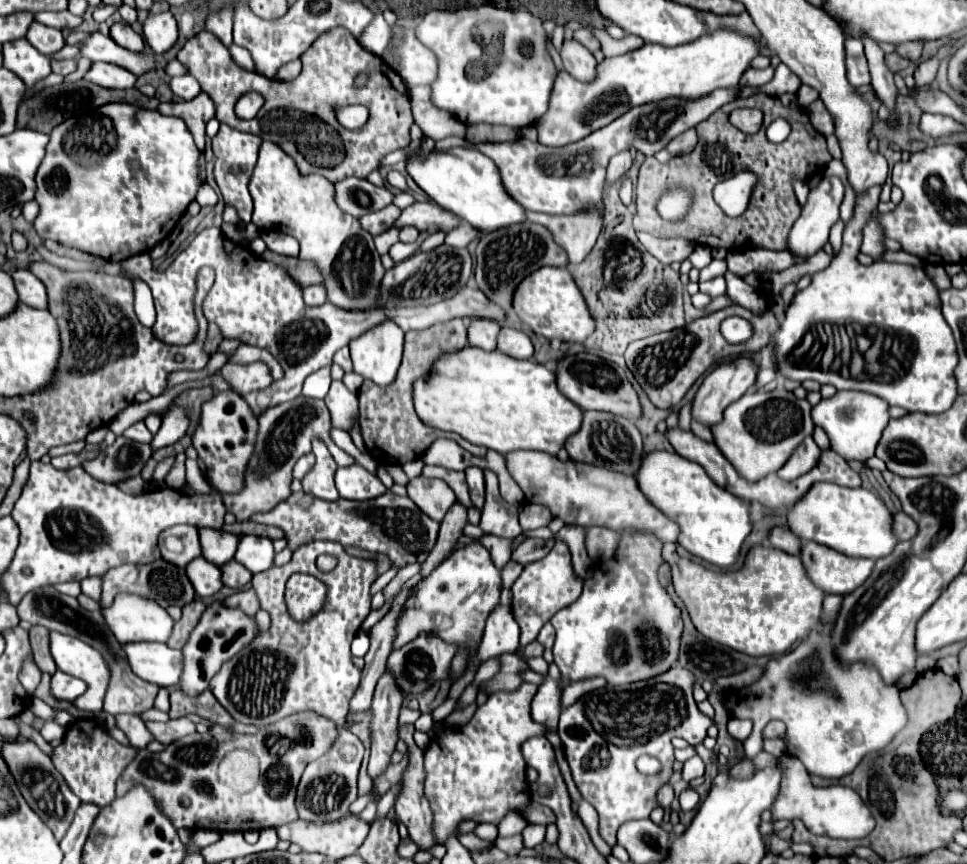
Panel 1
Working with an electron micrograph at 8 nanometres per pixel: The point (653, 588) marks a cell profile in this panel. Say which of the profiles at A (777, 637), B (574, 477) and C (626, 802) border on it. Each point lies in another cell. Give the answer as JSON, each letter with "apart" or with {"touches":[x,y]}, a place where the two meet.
{"A":{"touches":[662,553]},"B":{"touches":[645,529]},"C":{"touches":[641,680]}}

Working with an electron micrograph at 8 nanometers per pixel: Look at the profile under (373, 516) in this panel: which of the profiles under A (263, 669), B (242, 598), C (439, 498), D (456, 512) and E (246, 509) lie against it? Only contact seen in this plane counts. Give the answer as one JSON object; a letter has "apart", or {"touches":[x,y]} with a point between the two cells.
{"A":{"touches":[321,539]},"B":"apart","C":{"touches":[421,509]},"D":{"touches":[434,543]},"E":{"touches":[272,507]}}

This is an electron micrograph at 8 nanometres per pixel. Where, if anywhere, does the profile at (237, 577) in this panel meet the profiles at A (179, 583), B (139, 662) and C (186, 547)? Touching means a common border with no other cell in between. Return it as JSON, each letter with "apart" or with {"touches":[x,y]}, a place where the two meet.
{"A":"apart","B":"apart","C":"apart"}

